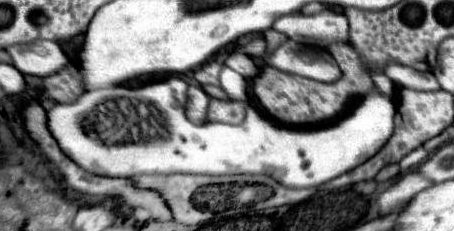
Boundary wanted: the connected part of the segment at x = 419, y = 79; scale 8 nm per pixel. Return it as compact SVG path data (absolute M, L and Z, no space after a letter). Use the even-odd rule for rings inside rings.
M388 64L386 76L394 82L398 88L414 88L414 90L438 90L438 82L432 74L422 74L418 70L412 70L402 64Z

